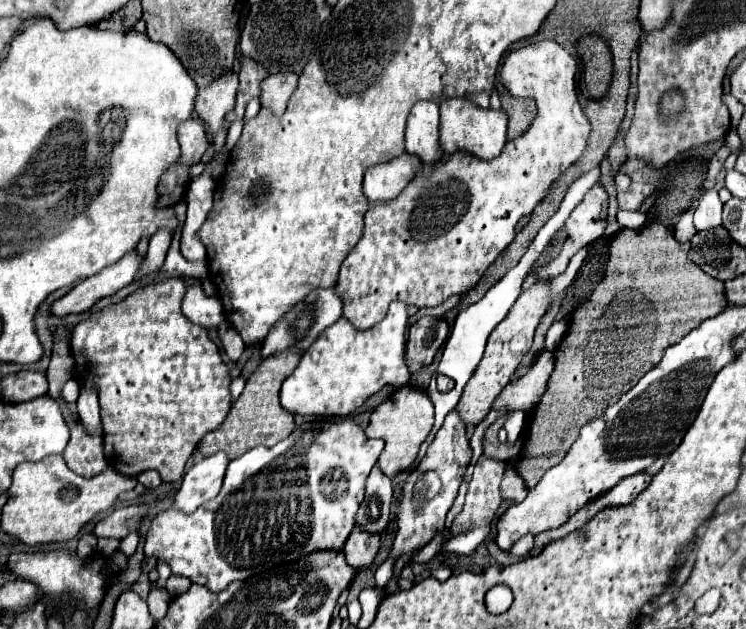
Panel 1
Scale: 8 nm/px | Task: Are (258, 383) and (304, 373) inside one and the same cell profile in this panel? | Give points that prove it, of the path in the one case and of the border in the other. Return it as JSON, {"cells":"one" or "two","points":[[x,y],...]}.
{"cells":"two","points":[[293,415],[282,407],[279,394],[282,383],[299,365],[301,354]]}

